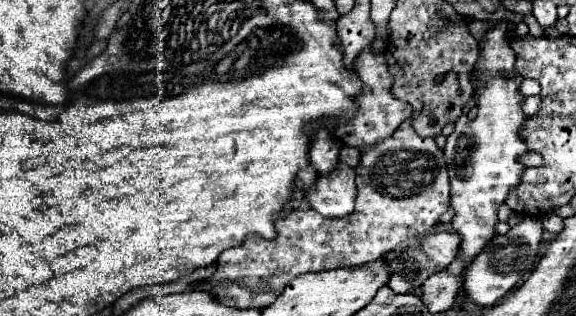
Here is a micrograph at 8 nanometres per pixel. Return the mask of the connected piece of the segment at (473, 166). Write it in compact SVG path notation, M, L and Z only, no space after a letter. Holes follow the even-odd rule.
M500 21L486 33L486 41L480 47L480 57L474 73L474 79L486 81L486 87L480 87L474 93L478 115L476 119L462 115L456 123L454 133L448 135L448 143L444 147L444 159L450 169L452 209L456 211L452 229L462 235L460 257L466 261L466 265L496 235L496 209L500 203L504 203L510 189L518 185L524 171L524 165L520 165L518 157L528 151L526 143L520 137L520 127L526 121L526 115L520 109L522 93L518 91L522 77L514 73L516 55L510 49L506 33L508 21ZM502 73L510 73L510 77L502 77Z

